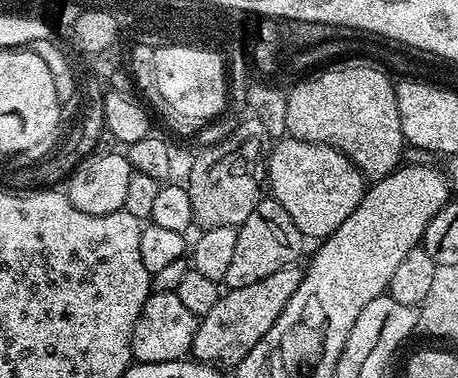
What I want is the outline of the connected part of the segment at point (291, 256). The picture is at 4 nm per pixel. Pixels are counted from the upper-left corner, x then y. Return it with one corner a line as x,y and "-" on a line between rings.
263,198
252,214
237,226
236,251
232,253
232,262
228,266
224,284
227,289
240,286
252,286
252,282
260,282
260,278
268,278
268,274
276,274
276,270
284,270
299,263
302,256
304,237
296,230
296,222
280,202
273,198

